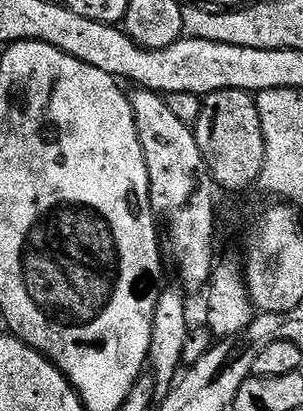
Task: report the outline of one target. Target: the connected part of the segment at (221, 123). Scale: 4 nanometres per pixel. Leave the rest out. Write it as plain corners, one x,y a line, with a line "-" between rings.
245,90
214,91
207,97
200,107
200,119
194,123
200,149
205,154
212,154
212,162
216,162
216,170
220,170
224,182
245,182
245,178
256,174
256,166
260,166
260,147
263,145
256,99

